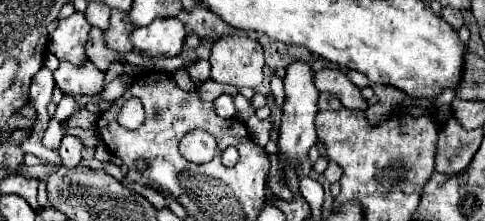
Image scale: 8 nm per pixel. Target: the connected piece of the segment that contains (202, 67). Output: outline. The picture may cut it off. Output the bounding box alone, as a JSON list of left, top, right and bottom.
[187,59,211,83]

